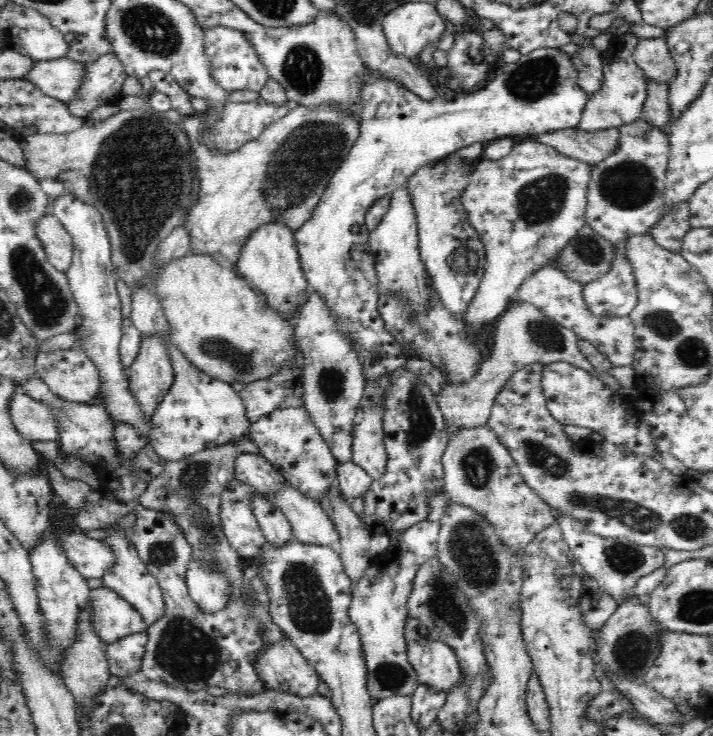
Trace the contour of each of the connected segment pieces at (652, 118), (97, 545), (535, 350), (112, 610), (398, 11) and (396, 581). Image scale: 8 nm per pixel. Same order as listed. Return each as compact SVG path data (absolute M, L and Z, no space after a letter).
M648 81L648 98L644 101L641 118L664 129L670 122L669 85Z
M74 530L70 535L59 535L57 542L64 547L65 556L85 579L102 578L115 566L114 551L103 540L88 538Z
M515 299L494 322L494 337L491 340L491 347L487 350L474 378L466 384L446 384L438 394L435 394L445 418L448 438L450 439L456 430L486 425L494 399L501 388L510 380L514 372L522 370L526 364L534 364L534 362L550 364L562 361L600 375L600 372L595 370L588 358L580 351L579 339L572 329L558 325L554 320L547 318L538 307Z
M106 586L96 588L89 600L94 631L107 645L148 630L142 615L116 591Z
M411 2L392 10L384 17L382 25L388 45L391 47L391 52L404 56L409 61L416 62L428 45L434 44L438 48L438 42L444 32L448 30L446 23L447 21L438 13L434 3Z
M429 518L418 522L407 530L391 533L388 550L372 560L371 566L366 570L365 576L355 584L352 589L352 598L349 606L349 617L360 633L362 641L362 656L368 669L367 687L372 698L376 700L390 696L410 696L419 685L418 673L407 657L406 624L410 618L407 602L413 589L413 582L426 560L437 555L438 538L441 523L432 522Z

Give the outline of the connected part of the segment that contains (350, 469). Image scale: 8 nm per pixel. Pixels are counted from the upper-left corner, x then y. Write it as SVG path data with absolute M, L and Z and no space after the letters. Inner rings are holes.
M350 461L337 466L337 481L342 498L352 502L370 491L373 478L363 468Z

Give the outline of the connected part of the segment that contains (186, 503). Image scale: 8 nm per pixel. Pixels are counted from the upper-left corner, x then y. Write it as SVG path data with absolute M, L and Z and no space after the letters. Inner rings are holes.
M251 437L206 449L179 461L167 461L164 470L147 484L146 492L139 498L143 507L166 513L174 523L180 525L184 537L191 544L194 561L202 561L206 569L220 571L229 580L230 601L240 598L246 592L242 574L244 560L223 532L220 519L221 495L226 485L235 478L235 462L242 453L260 453Z

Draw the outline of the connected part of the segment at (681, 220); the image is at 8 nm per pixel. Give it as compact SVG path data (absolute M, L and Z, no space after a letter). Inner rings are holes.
M682 201L649 228L648 233L658 246L679 252L684 236L691 229L689 210L689 202Z

